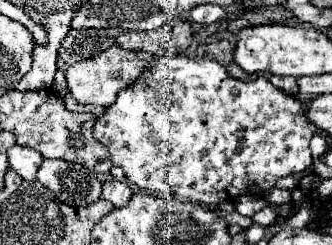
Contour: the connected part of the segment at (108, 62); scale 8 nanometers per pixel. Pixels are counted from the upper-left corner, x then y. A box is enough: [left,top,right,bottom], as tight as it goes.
[66,46,152,108]

